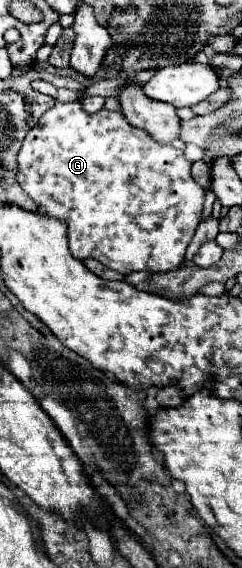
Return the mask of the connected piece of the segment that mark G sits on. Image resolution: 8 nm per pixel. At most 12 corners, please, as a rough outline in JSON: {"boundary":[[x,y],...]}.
{"boundary":[[57,101],[17,181],[69,249],[173,271],[205,191],[121,111]]}

